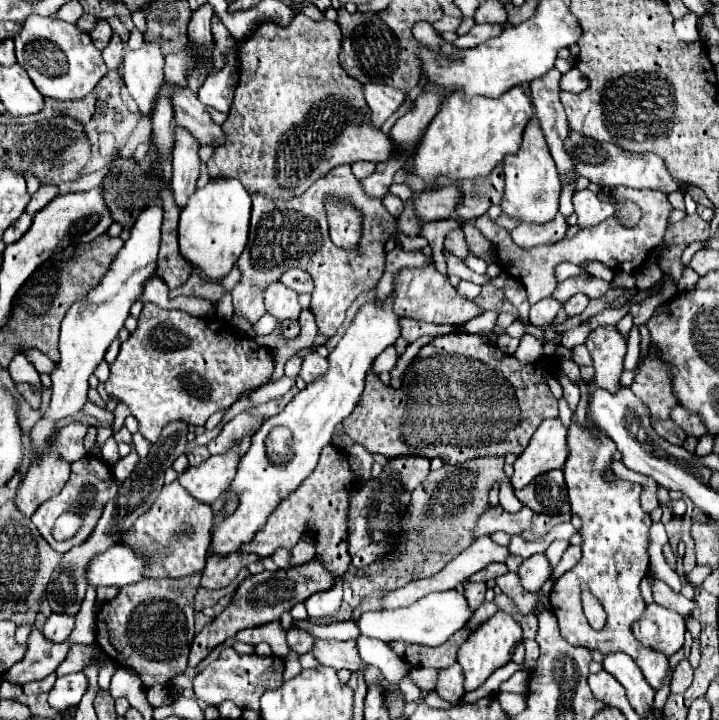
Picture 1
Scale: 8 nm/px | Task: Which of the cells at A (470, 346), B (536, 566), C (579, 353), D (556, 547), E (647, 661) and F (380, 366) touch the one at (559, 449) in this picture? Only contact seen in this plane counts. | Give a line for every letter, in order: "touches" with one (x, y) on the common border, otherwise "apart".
A: touches (536, 430)
B: apart
C: apart
D: apart
E: touches (569, 448)
F: apart

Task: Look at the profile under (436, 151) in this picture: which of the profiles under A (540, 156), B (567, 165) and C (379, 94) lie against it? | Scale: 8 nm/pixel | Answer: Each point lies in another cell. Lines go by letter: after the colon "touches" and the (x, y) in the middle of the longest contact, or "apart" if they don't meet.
A: touches (520, 143)
B: touches (532, 105)
C: apart

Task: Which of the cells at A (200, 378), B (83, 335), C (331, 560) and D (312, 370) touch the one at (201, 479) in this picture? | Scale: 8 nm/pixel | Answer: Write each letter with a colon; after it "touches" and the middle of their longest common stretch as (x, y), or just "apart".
A: apart
B: apart
C: apart
D: apart

